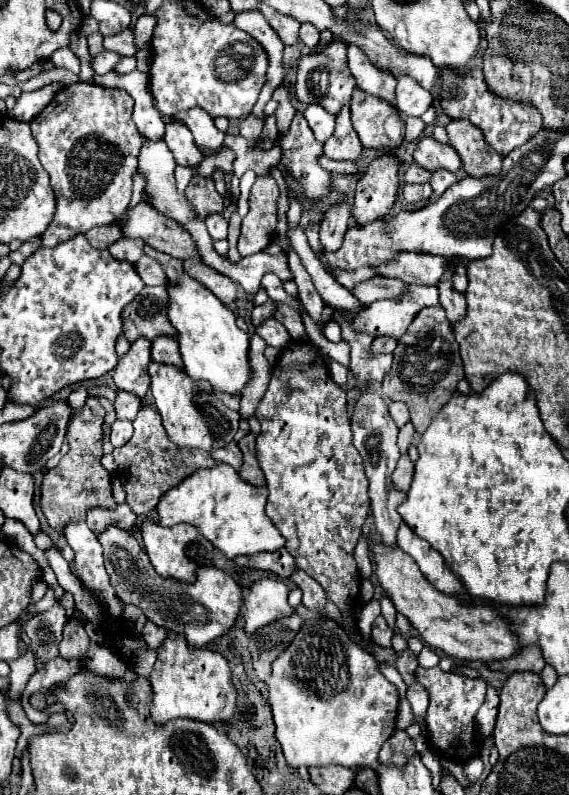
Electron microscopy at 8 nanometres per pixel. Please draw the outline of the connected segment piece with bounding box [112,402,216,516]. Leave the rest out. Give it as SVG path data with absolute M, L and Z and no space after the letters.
M150 402L142 404L142 408L134 420L132 440L128 440L128 444L124 444L120 448L114 448L112 456L118 462L118 478L122 480L124 488L128 492L126 504L138 516L148 516L156 508L156 504L160 502L160 498L164 496L166 490L174 488L176 484L180 484L184 478L188 478L196 470L212 468L216 464L214 458L210 456L210 452L176 448L176 444L172 444L164 432L156 406Z

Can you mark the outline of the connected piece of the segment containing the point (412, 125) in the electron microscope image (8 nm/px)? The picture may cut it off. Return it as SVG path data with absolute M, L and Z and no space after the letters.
M406 118L406 134L404 134L404 142L412 142L420 136L420 132L424 130L424 122L420 118Z

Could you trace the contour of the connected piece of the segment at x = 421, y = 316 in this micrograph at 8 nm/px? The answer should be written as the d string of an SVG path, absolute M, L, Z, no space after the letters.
M440 306L420 310L408 326L406 334L398 340L398 348L392 354L394 364L382 382L382 394L408 406L410 422L418 434L430 426L432 416L452 398L458 382L464 378L464 366L458 350L460 348L454 340L452 326L444 308Z

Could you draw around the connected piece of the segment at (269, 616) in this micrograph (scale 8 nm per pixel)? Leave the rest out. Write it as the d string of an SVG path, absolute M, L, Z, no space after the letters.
M262 578L250 584L244 594L244 632L250 636L264 624L278 620L280 616L288 616L294 610L288 604L288 586L280 580Z

